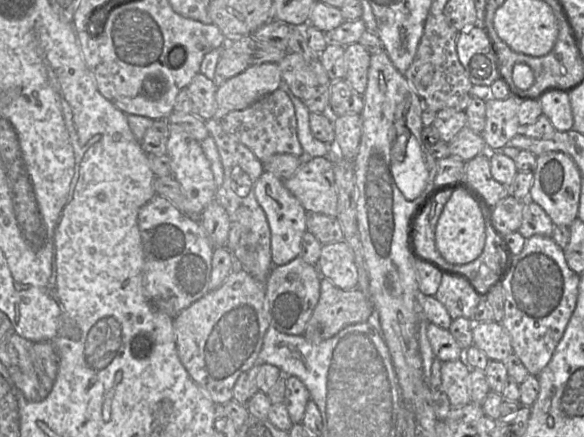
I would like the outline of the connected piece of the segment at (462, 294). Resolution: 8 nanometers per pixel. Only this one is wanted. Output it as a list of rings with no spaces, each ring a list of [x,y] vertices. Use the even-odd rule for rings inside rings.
[[[442,275],[434,296],[445,306],[452,319],[472,319],[482,299],[465,281],[448,275]]]

